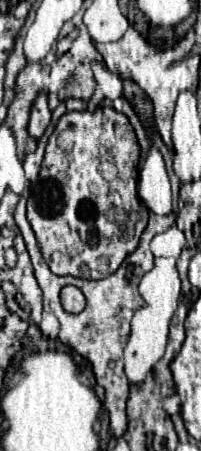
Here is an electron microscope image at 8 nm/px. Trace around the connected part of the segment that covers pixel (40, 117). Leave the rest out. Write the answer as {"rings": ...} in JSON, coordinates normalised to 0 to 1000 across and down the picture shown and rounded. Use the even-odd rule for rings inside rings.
{"rings":[[[219,206],[189,211],[189,220],[169,224],[159,251],[149,251],[149,273],[139,273],[139,295],[159,308],[199,308],[229,290],[229,282],[249,277],[249,242],[239,242],[239,215]]]}

